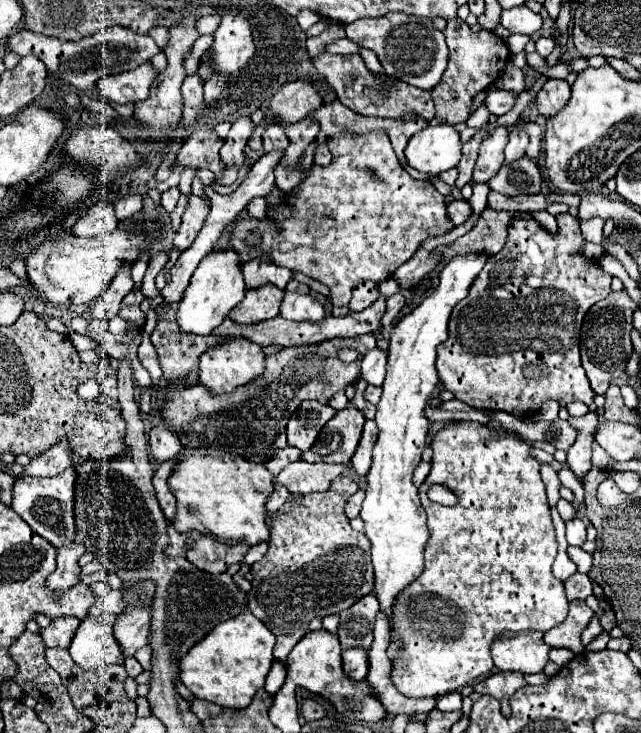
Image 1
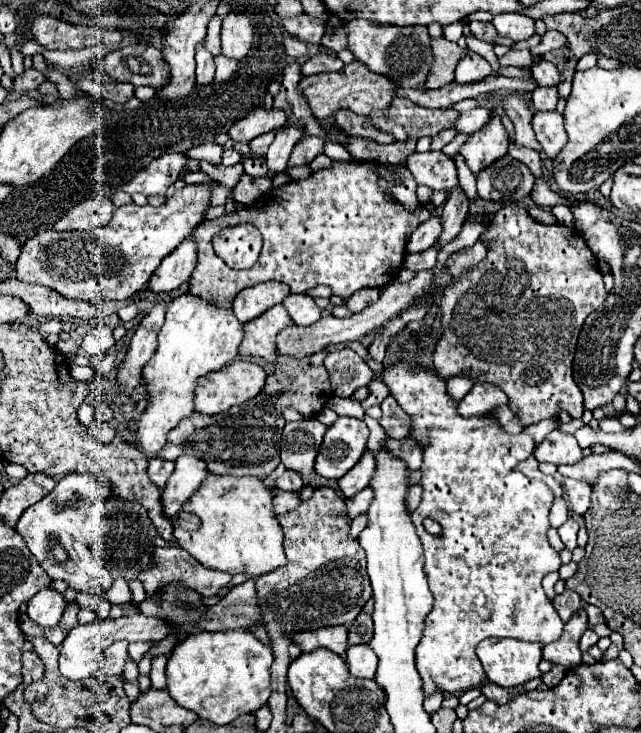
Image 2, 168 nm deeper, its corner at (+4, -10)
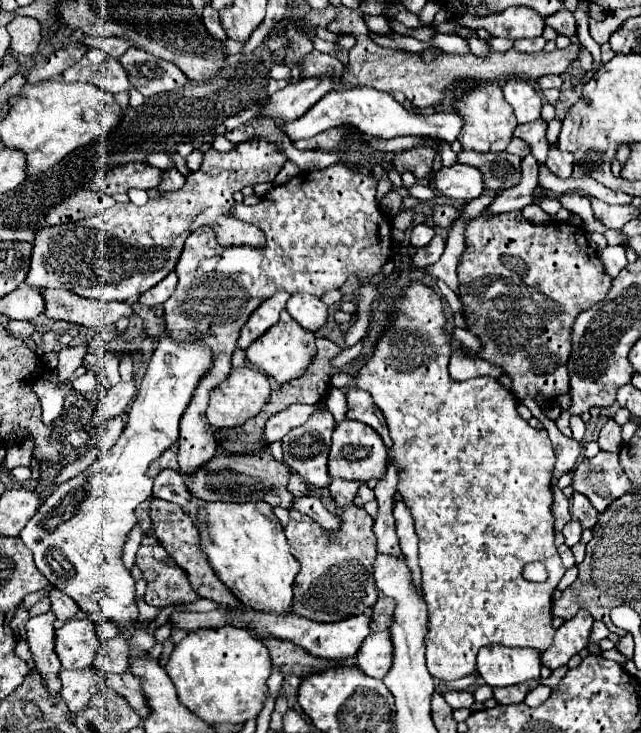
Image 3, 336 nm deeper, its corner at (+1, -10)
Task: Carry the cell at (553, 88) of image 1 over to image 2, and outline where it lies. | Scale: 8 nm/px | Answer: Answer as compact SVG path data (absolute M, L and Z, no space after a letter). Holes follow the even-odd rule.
M536 111L532 127L536 131L536 139L542 145L544 153L550 161L556 159L556 155L564 149L566 143L566 131L564 131L564 119L556 111Z

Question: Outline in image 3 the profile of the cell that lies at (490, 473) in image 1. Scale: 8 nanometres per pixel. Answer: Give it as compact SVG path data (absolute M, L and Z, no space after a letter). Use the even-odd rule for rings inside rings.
M411 283L403 291L403 297L399 299L399 305L395 305L395 309L399 309L399 313L397 313L395 321L385 329L385 333L377 345L375 355L371 359L367 359L365 367L359 371L357 385L373 395L377 407L387 417L389 433L393 439L393 447L391 447L389 455L391 455L391 459L399 461L401 467L405 467L403 483L399 483L399 493L403 495L403 501L407 503L407 507L411 507L411 513L415 519L415 531L419 537L419 567L423 571L421 589L423 589L423 597L427 599L427 605L429 605L429 631L425 637L427 669L437 681L455 681L455 679L469 677L469 675L477 673L475 657L483 645L499 643L499 645L507 645L507 647L533 647L533 649L545 651L553 643L553 637L557 631L553 627L553 611L551 611L553 591L565 573L565 567L561 563L557 547L553 545L555 517L551 513L551 505L553 505L551 471L553 471L553 463L555 463L555 453L553 453L551 441L547 437L547 431L529 427L529 423L517 413L517 399L513 397L511 391L503 389L497 383L497 379L477 377L471 381L457 383L449 377L449 373L447 373L447 365L449 365L449 357L451 357L449 337L447 337L447 331L443 329L445 327L445 315L443 315L441 297L437 293L433 293L433 289L429 289L423 283ZM533 561L541 561L547 567L549 579L545 583L533 583L533 581L527 581L523 577L523 567L527 563L533 563Z

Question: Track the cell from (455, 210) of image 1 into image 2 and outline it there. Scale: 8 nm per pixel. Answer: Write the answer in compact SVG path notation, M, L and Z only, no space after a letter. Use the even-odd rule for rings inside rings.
M430 217L428 221L420 223L420 227L416 227L414 235L410 237L408 251L410 251L410 253L420 253L420 251L430 249L430 247L436 243L440 231L442 231L440 217Z

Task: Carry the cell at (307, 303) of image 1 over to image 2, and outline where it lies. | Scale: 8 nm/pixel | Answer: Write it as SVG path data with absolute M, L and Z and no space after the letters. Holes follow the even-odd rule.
M288 295L284 299L284 307L296 325L312 325L320 319L322 313L310 295Z

